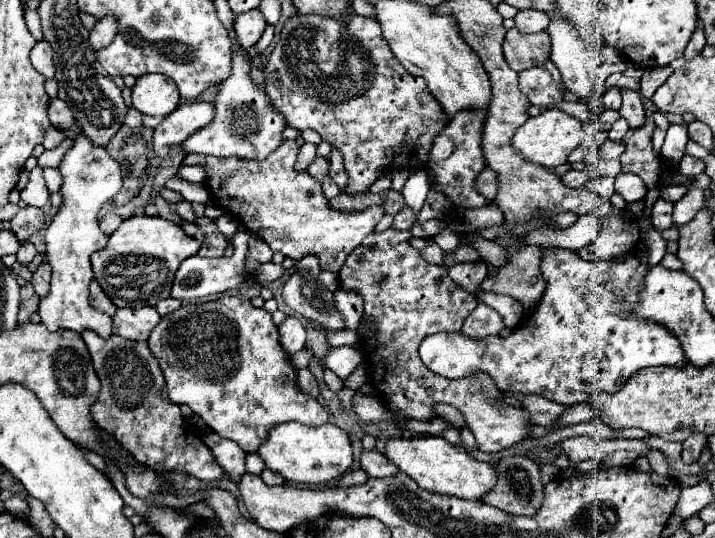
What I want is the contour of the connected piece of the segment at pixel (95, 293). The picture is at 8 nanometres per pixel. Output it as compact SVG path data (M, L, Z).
M93 280L91 282L91 306L95 308L95 310L99 310L99 312L105 312L105 314L109 314L109 316L113 316L115 314L115 310L117 310L117 306L103 294L103 290L101 290L101 286Z

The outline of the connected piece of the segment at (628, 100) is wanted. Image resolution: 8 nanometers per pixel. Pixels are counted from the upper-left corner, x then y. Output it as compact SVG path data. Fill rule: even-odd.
M621 88L621 96L620 116L629 122L631 128L643 124L643 120L645 120L645 108L643 108L643 102L641 102L641 94L635 92L635 90Z

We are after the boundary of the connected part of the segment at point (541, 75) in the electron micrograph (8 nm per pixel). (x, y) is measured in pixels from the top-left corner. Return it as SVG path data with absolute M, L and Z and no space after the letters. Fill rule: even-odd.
M551 60L519 72L519 88L531 104L541 108L547 108L563 98L563 80Z

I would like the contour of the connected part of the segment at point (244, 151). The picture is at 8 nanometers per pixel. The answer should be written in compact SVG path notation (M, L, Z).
M231 34L233 40L233 72L231 76L221 84L219 94L215 98L217 114L211 122L211 126L199 130L191 138L183 142L185 152L197 152L197 154L211 154L211 156L239 156L239 158L267 158L271 150L275 150L283 138L281 130L287 126L285 118L279 116L279 112L273 110L269 96L251 82L247 74L247 58L245 50L235 40L235 34Z

